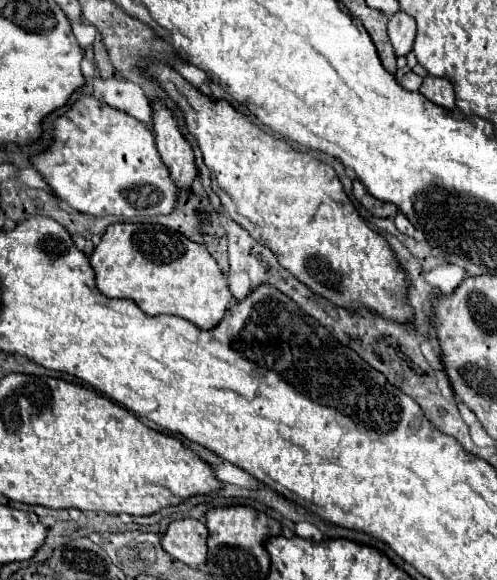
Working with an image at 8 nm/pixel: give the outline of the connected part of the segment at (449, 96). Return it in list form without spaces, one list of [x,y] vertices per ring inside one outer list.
[[[435,76],[423,78],[423,84],[421,84],[419,92],[427,100],[431,100],[431,102],[447,108],[447,110],[455,108],[455,90],[453,90],[453,84],[449,80],[445,80],[445,78],[435,78]]]

